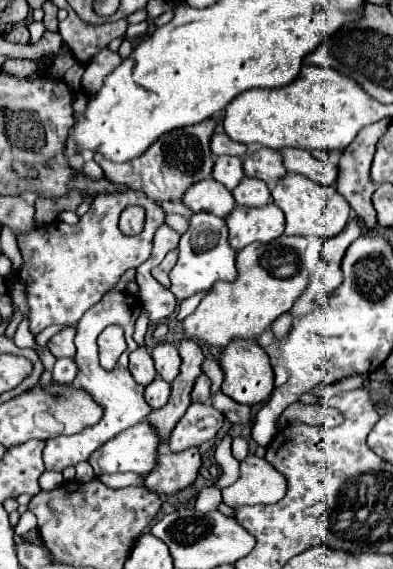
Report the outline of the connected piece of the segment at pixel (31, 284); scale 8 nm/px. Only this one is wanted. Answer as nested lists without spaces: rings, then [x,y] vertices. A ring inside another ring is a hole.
[[[126,191],[98,195],[76,225],[56,221],[38,227],[32,233],[22,233],[18,237],[22,267],[16,271],[16,277],[26,287],[30,331],[36,335],[48,325],[76,325],[104,293],[114,289],[124,271],[138,267],[148,259],[154,231],[162,223],[164,211],[158,203],[140,191]],[[128,205],[140,205],[146,209],[144,231],[134,237],[126,237],[118,229],[118,217]]]

